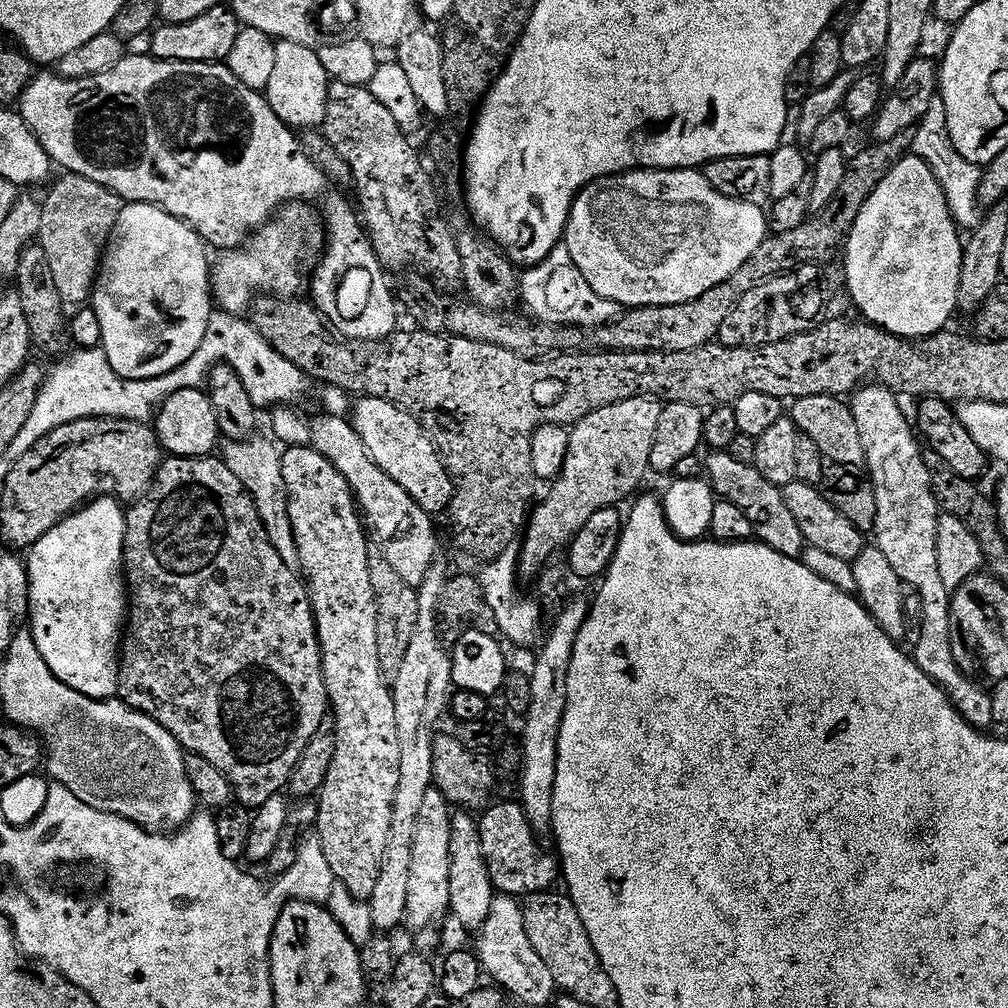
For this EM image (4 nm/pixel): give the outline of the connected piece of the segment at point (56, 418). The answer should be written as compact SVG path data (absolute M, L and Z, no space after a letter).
M221 310L213 311L210 322L207 323L202 346L182 366L156 379L122 379L110 366L103 347L76 348L72 351L74 352L56 368L49 369L35 400L34 409L31 410L25 426L18 432L18 438L12 443L13 455L20 455L32 448L50 430L84 417L122 417L124 420L147 423L153 417L157 406L163 405L171 394L184 389L203 387L209 373L221 363L230 365L242 378L251 402L258 410L278 405L297 405L298 401L316 388L315 381L304 371L298 370L292 362L282 358L249 321Z

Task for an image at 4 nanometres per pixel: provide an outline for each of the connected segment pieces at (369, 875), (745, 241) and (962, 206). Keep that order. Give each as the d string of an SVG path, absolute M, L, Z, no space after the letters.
M292 446L281 455L282 478L286 482L288 491L288 505L290 506L290 522L294 530L296 539L296 551L298 553L298 568L302 573L303 579L308 586L308 597L312 599L312 613L316 619L316 633L320 639L320 653L322 654L322 666L324 667L324 681L328 691L328 703L330 705L330 716L334 721L336 729L336 749L334 750L334 760L330 762L330 770L326 774L326 782L321 786L318 793L318 807L316 810L316 827L315 835L319 836L322 844L322 850L325 851L326 859L333 870L335 882L341 883L344 892L351 899L367 901L370 908L370 915L373 918L375 931L380 934L392 934L399 924L405 923L404 915L406 914L406 897L410 879L410 856L414 843L414 830L417 829L416 819L421 811L422 801L425 800L426 792L433 787L432 771L434 770L434 750L432 741L434 731L432 724L440 720L440 715L444 712L444 707L448 704L448 691L453 691L452 683L452 658L449 649L440 645L440 636L436 633L438 630L437 608L439 598L443 588L449 579L449 573L444 573L443 563L433 564L431 570L426 574L424 583L420 585L418 591L418 626L414 630L414 638L410 638L410 650L406 650L406 659L402 661L402 670L394 677L396 684L392 692L388 689L389 681L382 674L378 666L378 622L376 621L376 603L374 602L374 590L370 586L370 566L368 565L368 546L369 537L366 535L365 525L362 523L361 513L358 511L358 505L355 496L352 495L352 489L349 488L346 478L337 470L325 456L315 452L313 448L307 446Z
M642 168L635 172L620 172L616 176L603 176L596 183L582 189L576 201L572 203L568 228L564 231L562 242L569 248L574 266L582 272L583 278L586 278L586 282L590 284L595 294L613 300L625 309L630 309L663 304L677 305L698 298L698 294L706 294L706 290L718 286L718 282L726 281L730 278L730 274L734 274L734 270L739 270L742 262L746 262L746 258L750 258L750 254L754 254L754 250L758 250L758 246L762 246L762 242L769 235L768 218L761 205L726 198L726 194L718 194L718 190L714 190L714 186L706 182L703 171L695 168Z
M939 94L930 102L930 108L914 128L916 137L912 143L911 155L922 158L934 170L938 182L944 191L944 203L950 206L950 214L956 219L961 229L971 230L980 225L982 209L978 203L978 186L980 185L981 165L966 162L958 150L954 150L954 142L950 138L950 130L946 122L946 106Z

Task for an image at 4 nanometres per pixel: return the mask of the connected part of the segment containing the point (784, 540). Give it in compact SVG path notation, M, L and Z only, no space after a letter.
M727 450L716 452L709 458L706 479L721 501L733 503L742 510L743 514L746 514L755 532L755 539L759 543L770 546L770 550L791 560L803 557L806 547L804 535L794 519L794 514L790 514L786 506L786 498L781 485L766 482L766 478L758 474L755 466L746 462L738 462L738 458L734 458Z

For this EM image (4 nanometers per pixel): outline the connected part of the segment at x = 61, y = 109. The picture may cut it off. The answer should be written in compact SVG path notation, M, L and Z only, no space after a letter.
M151 54L145 56L125 55L110 70L97 76L81 80L67 80L52 70L35 77L20 95L18 115L24 119L25 126L35 134L38 142L52 157L53 165L64 167L65 173L74 176L85 176L90 182L98 182L98 186L106 186L121 201L129 204L153 204L169 212L174 218L185 220L200 235L205 245L216 247L216 250L239 248L249 235L267 223L270 217L281 207L282 202L307 201L316 199L330 188L330 181L323 170L304 153L301 137L293 129L274 114L268 105L267 95L250 90L250 86L242 86L238 78L229 70L227 63L195 64L194 62L174 62L173 60L157 60Z

